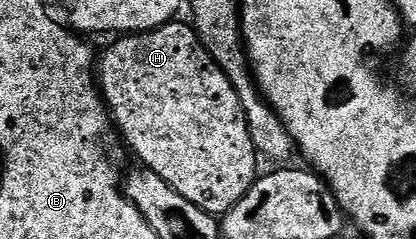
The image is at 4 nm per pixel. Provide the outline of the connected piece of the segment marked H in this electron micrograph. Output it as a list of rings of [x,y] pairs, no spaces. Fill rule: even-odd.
[[[174,19],[147,33],[122,36],[99,57],[99,88],[116,128],[121,129],[144,168],[155,171],[183,199],[203,211],[224,215],[235,208],[239,199],[257,180],[259,154],[253,146],[249,124],[235,87],[201,44],[192,24]]]

